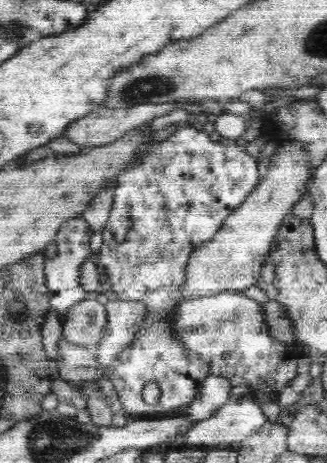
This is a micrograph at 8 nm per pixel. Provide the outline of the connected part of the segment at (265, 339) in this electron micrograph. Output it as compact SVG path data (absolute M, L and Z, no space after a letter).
M225 290L191 298L180 304L174 323L184 343L208 360L212 374L226 377L233 386L247 384L253 393L268 393L270 389L264 388L260 376L264 376L264 372L276 362L282 362L288 354L284 342L276 339L270 331L264 303L250 298L244 291Z

